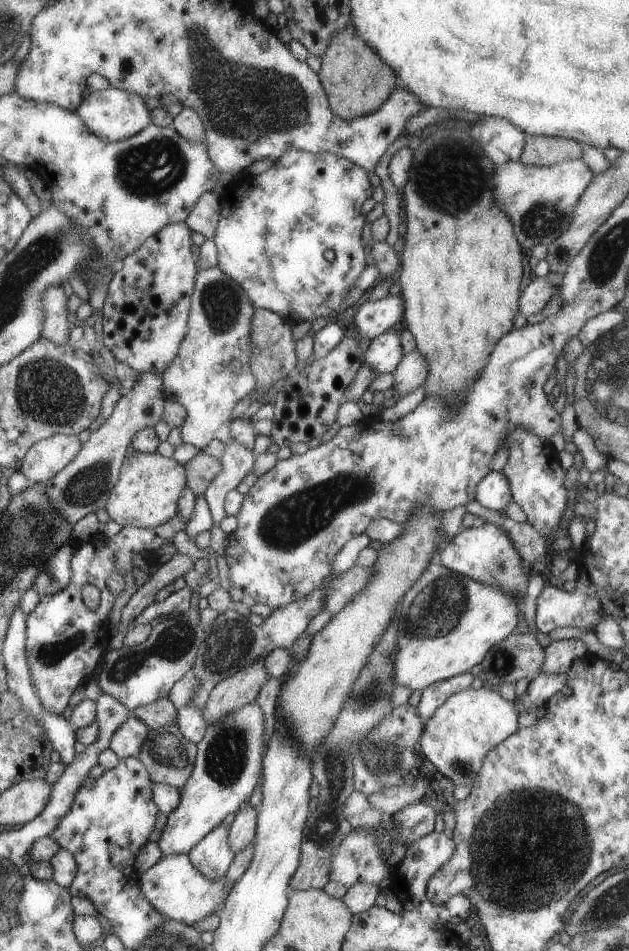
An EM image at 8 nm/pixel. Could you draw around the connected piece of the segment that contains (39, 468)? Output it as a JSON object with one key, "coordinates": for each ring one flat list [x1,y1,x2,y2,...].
{"coordinates":[[56,434,33,443,18,470,32,483,44,483,59,472,79,449,77,435]]}

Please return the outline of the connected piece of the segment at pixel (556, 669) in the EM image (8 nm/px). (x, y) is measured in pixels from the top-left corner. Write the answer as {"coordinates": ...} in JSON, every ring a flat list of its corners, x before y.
{"coordinates":[[576,638,551,641,543,650,543,662,539,666,541,674,567,674,572,660,587,653,585,644]]}

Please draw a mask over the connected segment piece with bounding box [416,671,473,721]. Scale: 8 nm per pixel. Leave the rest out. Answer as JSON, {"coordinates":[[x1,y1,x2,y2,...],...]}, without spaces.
{"coordinates":[[465,671,464,673,439,680,429,684,421,692,420,699,416,705,417,714,421,716,421,720,426,721,434,710,448,699,448,696,469,689,473,680,473,676]]}

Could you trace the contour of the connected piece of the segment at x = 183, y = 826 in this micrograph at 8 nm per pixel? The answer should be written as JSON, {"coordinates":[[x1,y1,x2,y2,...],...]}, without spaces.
{"coordinates":[[255,701,205,727,203,738,195,744,196,755,189,778,179,789,178,804,166,815,157,841,161,857,186,855,227,814,233,814,241,802,249,798,259,780,263,737,266,736,264,730,263,712]]}

